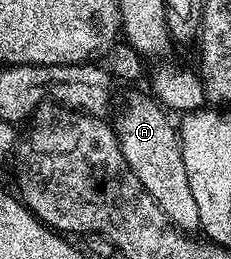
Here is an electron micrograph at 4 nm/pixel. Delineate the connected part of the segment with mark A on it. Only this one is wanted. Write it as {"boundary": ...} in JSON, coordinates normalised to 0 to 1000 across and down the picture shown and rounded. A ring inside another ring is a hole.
{"boundary":[[[658,375],[584,386],[515,448],[489,498],[506,514],[519,575],[558,653],[606,695],[606,710],[654,749],[710,826],[805,903],[848,900],[870,869],[861,764],[788,618],[779,521],[732,471],[727,436]]]}

